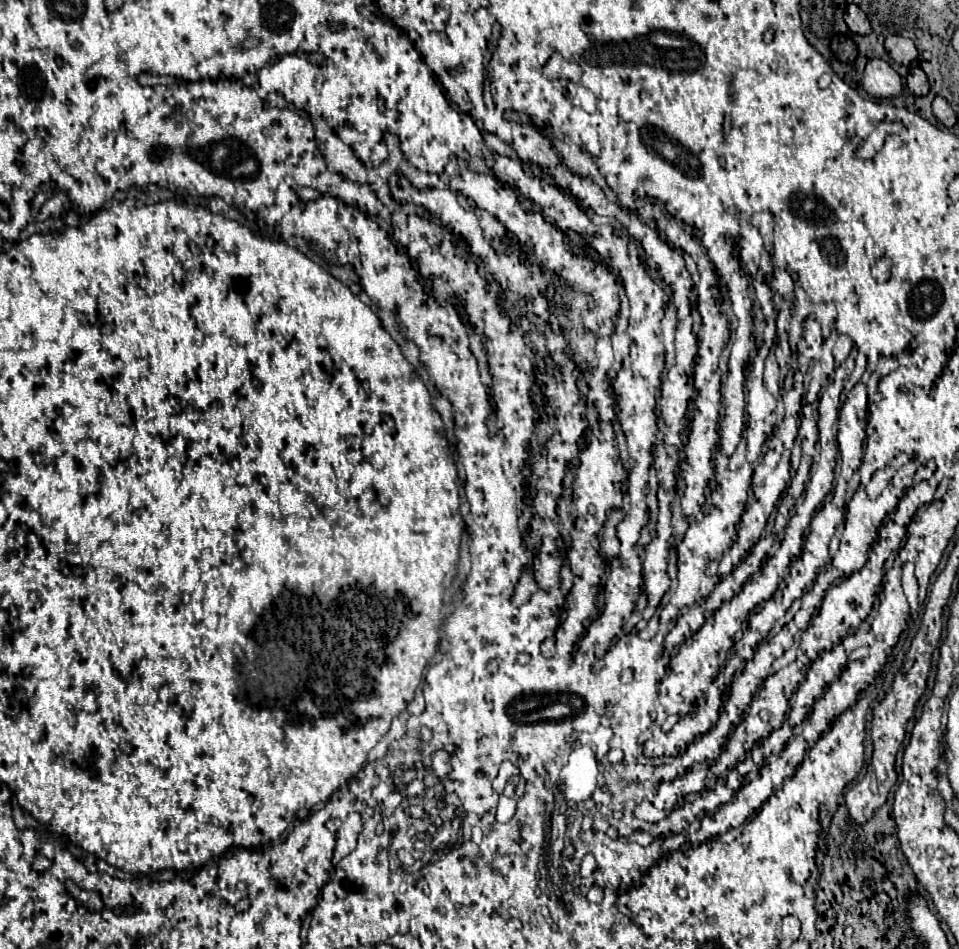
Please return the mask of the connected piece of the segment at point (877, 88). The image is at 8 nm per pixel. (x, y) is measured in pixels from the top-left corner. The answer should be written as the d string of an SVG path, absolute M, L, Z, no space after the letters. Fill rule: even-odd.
M870 59L866 63L862 87L876 99L898 97L902 93L902 79L884 59Z

